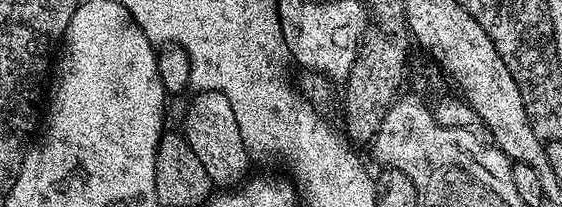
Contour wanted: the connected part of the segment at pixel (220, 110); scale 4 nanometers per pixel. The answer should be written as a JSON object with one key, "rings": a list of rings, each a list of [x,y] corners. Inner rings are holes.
{"rings":[[[198,91],[195,95],[183,118],[182,135],[216,187],[236,187],[248,177],[252,157],[243,142],[235,112],[227,96],[218,91]]]}

